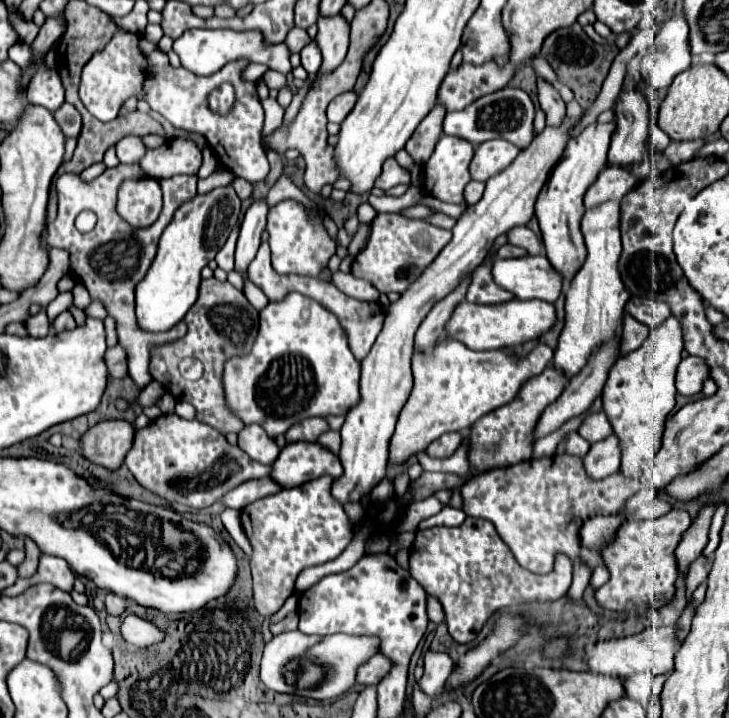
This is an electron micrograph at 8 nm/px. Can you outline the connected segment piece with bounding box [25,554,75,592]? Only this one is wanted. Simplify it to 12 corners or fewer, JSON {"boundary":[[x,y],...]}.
{"boundary":[[41,554],[25,584],[49,582],[69,592],[75,574],[63,558]]}

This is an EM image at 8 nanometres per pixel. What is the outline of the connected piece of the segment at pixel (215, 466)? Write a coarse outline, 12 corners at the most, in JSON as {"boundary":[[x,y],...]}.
{"boundary":[[161,414],[125,466],[167,502],[207,508],[269,476],[223,434]]}

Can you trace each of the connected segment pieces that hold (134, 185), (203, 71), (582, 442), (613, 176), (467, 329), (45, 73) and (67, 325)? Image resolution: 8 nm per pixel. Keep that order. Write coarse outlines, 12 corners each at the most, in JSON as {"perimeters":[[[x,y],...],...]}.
{"perimeters":[[[157,180],[121,184],[117,210],[133,228],[163,208]],[[187,30],[173,44],[199,76],[249,58],[287,76],[285,44],[257,32]],[[577,432],[557,448],[559,454],[587,454],[591,444]],[[605,168],[585,192],[585,206],[623,198],[637,178],[623,168]],[[545,300],[461,302],[447,334],[471,350],[517,348],[557,322]],[[51,68],[35,72],[29,104],[57,112],[65,102],[61,78]],[[57,316],[51,322],[51,332],[73,330],[73,316]]]}

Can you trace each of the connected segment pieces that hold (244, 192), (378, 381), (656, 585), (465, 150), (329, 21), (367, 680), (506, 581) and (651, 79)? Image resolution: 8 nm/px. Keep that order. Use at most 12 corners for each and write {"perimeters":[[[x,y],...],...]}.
{"perimeters":[[[233,178],[231,186],[245,200],[251,194],[251,184],[243,178]],[[545,130],[489,178],[361,362],[341,428],[339,502],[385,478],[429,310],[533,218],[569,140]],[[685,510],[627,522],[603,548],[603,610],[645,616],[675,596]],[[443,134],[423,166],[427,194],[465,204],[475,148]],[[317,20],[317,46],[323,54],[319,74],[331,74],[345,58],[349,24]],[[375,654],[357,668],[357,684],[377,684],[389,660]],[[489,520],[419,530],[409,574],[467,644],[501,608],[563,598],[572,565],[523,584]],[[687,20],[663,22],[641,62],[661,90],[693,64]]]}

